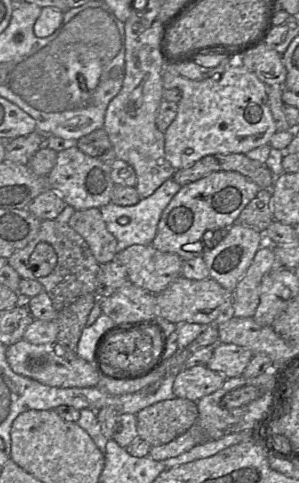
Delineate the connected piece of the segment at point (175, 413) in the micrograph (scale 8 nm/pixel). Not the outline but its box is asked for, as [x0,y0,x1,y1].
[135,397,198,447]

